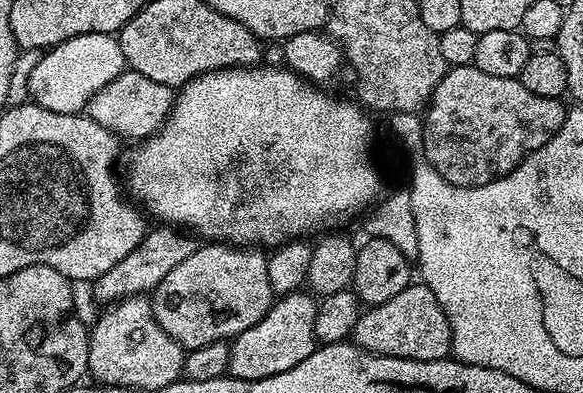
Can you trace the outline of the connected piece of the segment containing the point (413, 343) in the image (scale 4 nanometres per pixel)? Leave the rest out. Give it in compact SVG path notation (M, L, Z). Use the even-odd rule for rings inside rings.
M412 281L408 287L401 289L401 293L397 293L397 297L376 307L368 306L360 314L353 332L353 342L372 355L413 361L445 359L451 355L449 317L445 317L441 301L433 297L433 289L426 287L422 281Z

